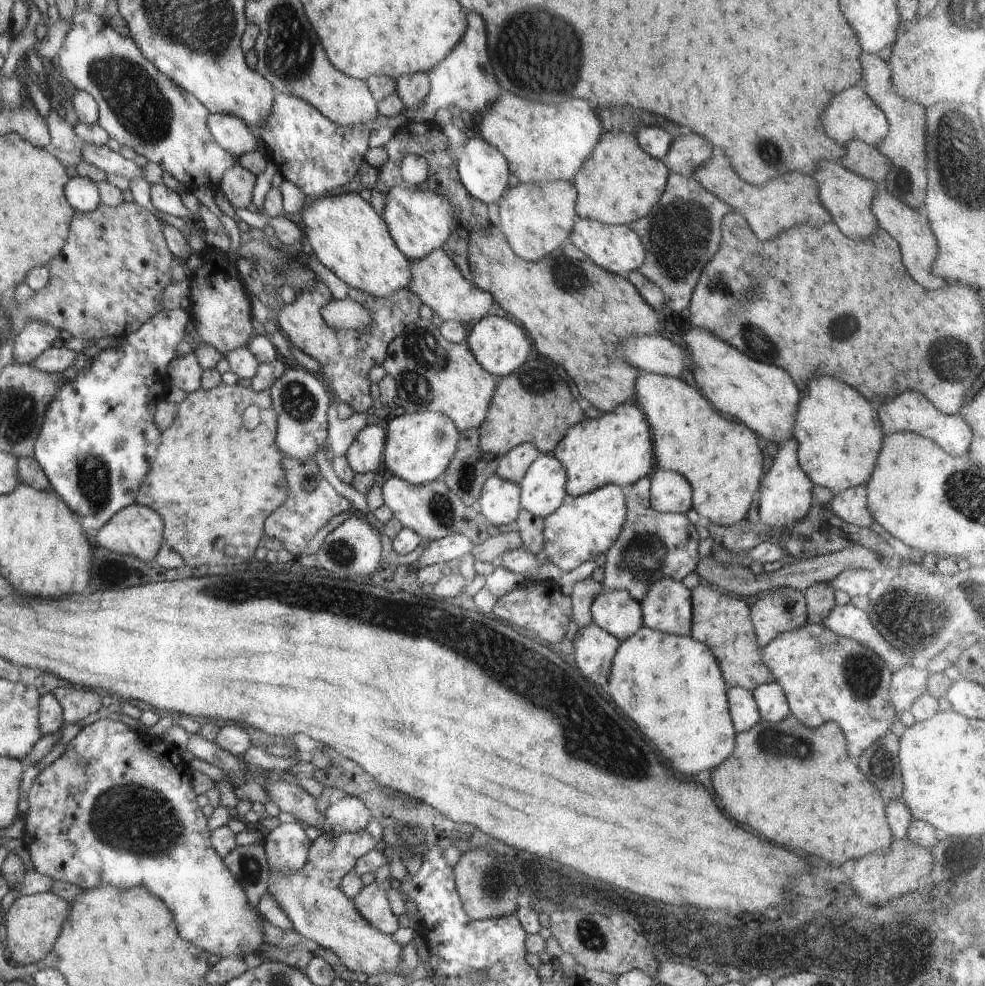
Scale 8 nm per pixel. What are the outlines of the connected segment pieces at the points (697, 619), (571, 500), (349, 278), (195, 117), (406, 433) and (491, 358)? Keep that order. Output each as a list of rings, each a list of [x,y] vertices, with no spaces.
[[[701,583],[691,590],[691,601],[691,636],[712,650],[728,688],[742,687],[752,692],[757,686],[775,680],[761,659],[760,646],[751,621],[750,604],[734,598],[734,595],[721,594],[719,588],[713,590]]]
[[[604,485],[577,497],[567,494],[558,510],[544,519],[543,549],[547,554],[545,560],[561,568],[564,573],[578,568],[587,560],[600,562],[625,525],[625,491],[620,485]]]
[[[360,194],[314,198],[307,201],[297,220],[312,245],[312,253],[348,286],[384,298],[410,284],[410,261],[398,250],[383,216],[379,216]]]
[[[76,10],[70,30],[53,64],[54,69],[74,89],[89,92],[94,97],[99,108],[98,123],[106,130],[109,138],[132,148],[136,154],[142,154],[147,162],[156,162],[163,172],[169,172],[188,191],[192,192],[199,186],[220,190],[224,172],[238,164],[238,159],[224,150],[212,136],[207,123],[209,110],[191,92],[172,82],[144,58],[139,45],[130,36],[118,34],[104,23],[105,20],[90,10]]]
[[[430,411],[406,413],[385,424],[386,444],[383,450],[382,469],[388,469],[394,477],[404,479],[406,482],[414,486],[423,485],[438,480],[438,476],[442,474],[457,449],[459,430],[453,423],[453,420],[445,414]]]
[[[496,315],[485,316],[472,324],[468,329],[467,342],[480,366],[496,376],[512,374],[518,366],[522,366],[528,360],[528,354],[532,350],[522,328],[518,328],[512,320],[508,320],[506,317]]]

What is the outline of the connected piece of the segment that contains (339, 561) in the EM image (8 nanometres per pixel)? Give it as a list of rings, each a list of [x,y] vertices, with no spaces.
[[[356,513],[326,536],[316,558],[318,567],[326,572],[332,572],[338,578],[352,578],[360,574],[370,576],[380,566],[382,554],[379,532]]]

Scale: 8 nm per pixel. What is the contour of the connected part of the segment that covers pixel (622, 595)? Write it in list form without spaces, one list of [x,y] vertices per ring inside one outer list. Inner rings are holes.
[[[606,589],[591,604],[593,622],[621,643],[643,625],[641,606],[626,589]]]

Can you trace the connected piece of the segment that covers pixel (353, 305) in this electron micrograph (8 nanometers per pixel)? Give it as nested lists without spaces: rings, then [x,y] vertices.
[[[349,295],[345,299],[333,298],[320,310],[326,325],[336,329],[348,329],[360,333],[371,332],[374,324],[371,312],[362,304],[353,301]]]

